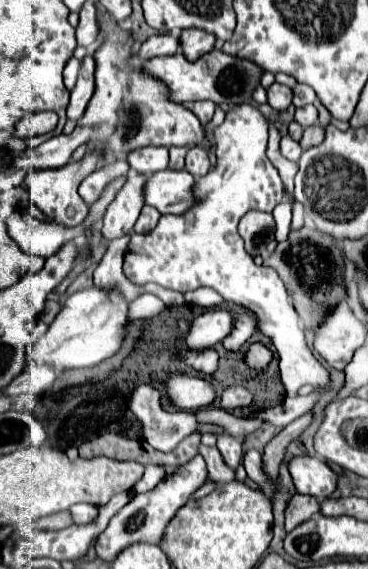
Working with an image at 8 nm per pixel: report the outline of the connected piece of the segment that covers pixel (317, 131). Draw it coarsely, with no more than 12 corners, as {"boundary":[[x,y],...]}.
{"boundary":[[323,126],[305,128],[299,140],[303,150],[323,142]]}

